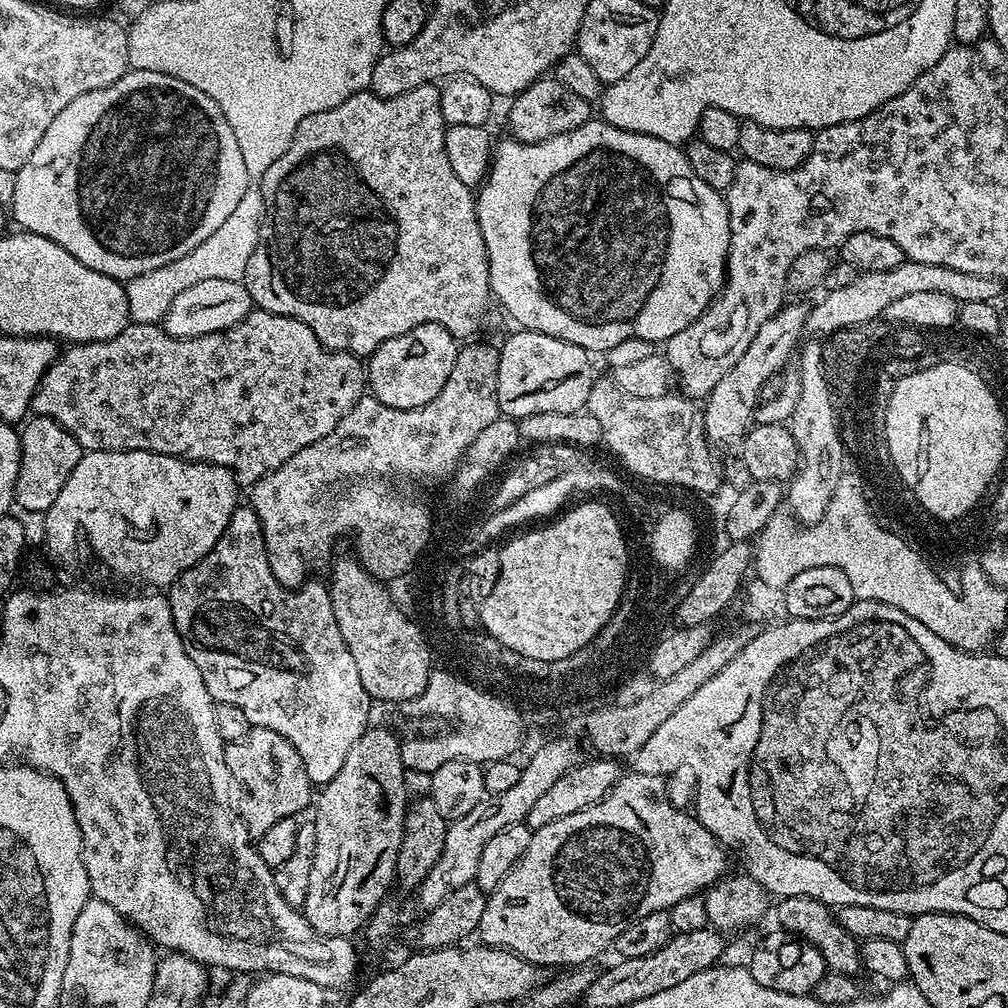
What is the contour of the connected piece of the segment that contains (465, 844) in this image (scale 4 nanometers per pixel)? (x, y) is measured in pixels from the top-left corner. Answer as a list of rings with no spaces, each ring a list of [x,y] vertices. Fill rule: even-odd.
[[[569,743],[544,746],[544,751],[536,756],[530,766],[520,769],[518,782],[514,782],[510,790],[505,790],[497,796],[488,796],[482,802],[478,802],[478,806],[474,806],[470,814],[448,824],[445,850],[418,889],[420,904],[424,910],[432,909],[442,903],[454,886],[462,887],[475,881],[478,861],[482,859],[482,849],[486,847],[486,842],[490,842],[490,838],[494,838],[498,830],[506,830],[506,826],[525,823],[530,814],[530,806],[534,806],[534,801],[540,795],[546,794],[546,790],[550,790],[550,786],[554,786],[554,782],[558,782],[562,774],[566,774],[574,767],[572,760],[575,757],[576,751]]]

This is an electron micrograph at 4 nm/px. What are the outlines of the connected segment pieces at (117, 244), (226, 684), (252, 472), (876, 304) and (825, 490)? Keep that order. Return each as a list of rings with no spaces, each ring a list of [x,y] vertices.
[[[132,68],[124,73],[122,78],[118,78],[110,86],[90,90],[54,122],[50,122],[46,134],[42,134],[42,142],[34,146],[34,154],[26,158],[26,162],[15,172],[16,181],[14,182],[14,198],[10,205],[10,216],[13,221],[16,220],[21,229],[26,232],[33,232],[39,236],[50,238],[58,246],[62,246],[78,262],[90,266],[90,270],[98,270],[107,276],[113,276],[115,280],[127,282],[133,280],[138,274],[146,274],[150,270],[158,270],[158,266],[166,266],[178,258],[182,258],[194,246],[201,244],[230,214],[234,214],[234,209],[238,207],[238,202],[242,202],[242,194],[246,194],[248,175],[246,174],[246,162],[242,162],[242,150],[238,150],[238,138],[234,138],[234,130],[230,122],[222,114],[222,110],[202,90],[190,86],[190,82],[182,82],[165,72],[155,72],[154,70],[142,70],[141,68]]]
[[[240,506],[212,549],[167,589],[166,599],[186,654],[198,666],[213,701],[238,706],[251,727],[282,734],[298,750],[312,785],[330,783],[342,770],[350,746],[369,728],[368,715],[374,704],[366,686],[362,686],[362,678],[358,678],[358,666],[342,638],[342,630],[338,630],[329,585],[312,578],[295,590],[281,586],[270,570],[256,511]]]
[[[259,310],[249,312],[248,316],[242,322],[238,322],[226,330],[215,332],[214,334],[202,334],[198,338],[179,340],[164,331],[160,324],[134,324],[130,322],[122,330],[122,334],[118,334],[114,338],[110,338],[109,340],[94,340],[90,344],[77,344],[69,347],[69,349],[69,352],[64,353],[63,351],[57,357],[56,361],[46,370],[46,374],[41,378],[36,392],[32,395],[31,411],[35,415],[45,416],[61,424],[67,432],[74,434],[74,438],[78,438],[78,442],[84,452],[157,452],[158,454],[166,454],[167,456],[180,456],[183,460],[203,460],[205,464],[220,464],[223,468],[232,469],[236,473],[237,481],[244,486],[255,484],[267,472],[273,472],[275,468],[282,466],[282,462],[294,458],[294,454],[298,454],[298,450],[306,450],[306,446],[318,442],[318,438],[326,438],[326,434],[330,434],[330,430],[334,430],[334,426],[338,426],[340,419],[351,410],[354,402],[360,399],[366,388],[366,368],[362,363],[361,357],[354,355],[353,352],[333,352],[332,349],[325,348],[323,342],[314,334],[314,330],[310,330],[310,326],[306,326],[306,322],[302,322],[298,318],[274,314],[273,312],[261,312]]]
[[[905,259],[904,263],[887,268],[881,272],[861,271],[859,276],[854,278],[850,286],[845,286],[840,290],[833,292],[825,291],[823,293],[824,301],[821,304],[812,304],[808,314],[807,331],[812,334],[819,334],[821,337],[827,338],[832,333],[842,331],[844,328],[854,327],[856,325],[871,325],[873,322],[879,321],[879,316],[883,317],[888,311],[888,307],[894,302],[898,302],[898,298],[906,298],[910,294],[950,294],[950,298],[954,298],[960,304],[966,302],[982,302],[983,300],[992,302],[997,298],[1000,292],[1001,281],[995,276],[979,276],[978,274],[970,274],[962,270],[954,270],[950,266],[934,266],[926,262],[914,262]]]
[[[812,338],[807,344],[808,341],[799,353],[801,356],[798,367],[802,378],[802,391],[798,393],[798,406],[794,406],[794,414],[790,421],[790,431],[800,452],[800,467],[796,469],[795,477],[786,484],[787,507],[791,515],[804,526],[817,524],[822,518],[829,493],[832,492],[840,470],[840,445],[836,443],[835,438],[839,422],[823,368],[824,345],[816,338]]]

